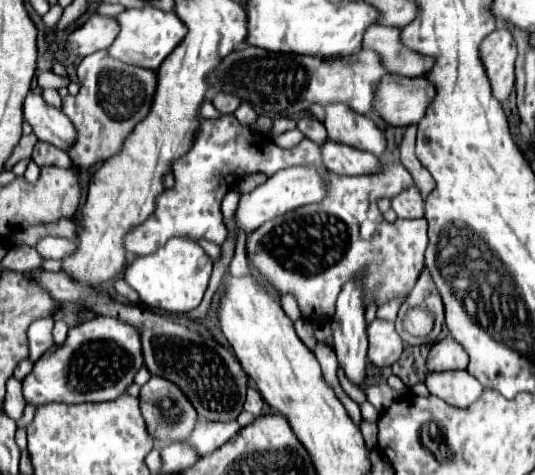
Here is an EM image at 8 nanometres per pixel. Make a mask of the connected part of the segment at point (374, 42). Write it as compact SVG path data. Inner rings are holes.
M382 25L368 27L364 31L362 47L376 51L382 59L382 67L388 73L396 73L404 77L420 77L434 63L430 57L422 57L410 51L408 47L402 47L402 43L398 41L396 27L382 27Z

